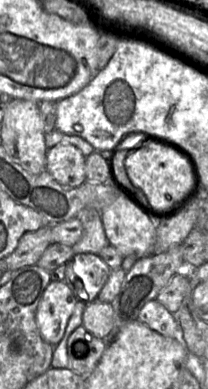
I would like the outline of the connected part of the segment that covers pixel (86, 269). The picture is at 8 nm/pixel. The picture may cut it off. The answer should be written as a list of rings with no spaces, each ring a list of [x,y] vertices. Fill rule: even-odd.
[[[76,254],[66,264],[66,282],[77,301],[90,304],[107,282],[111,269],[96,254]]]

